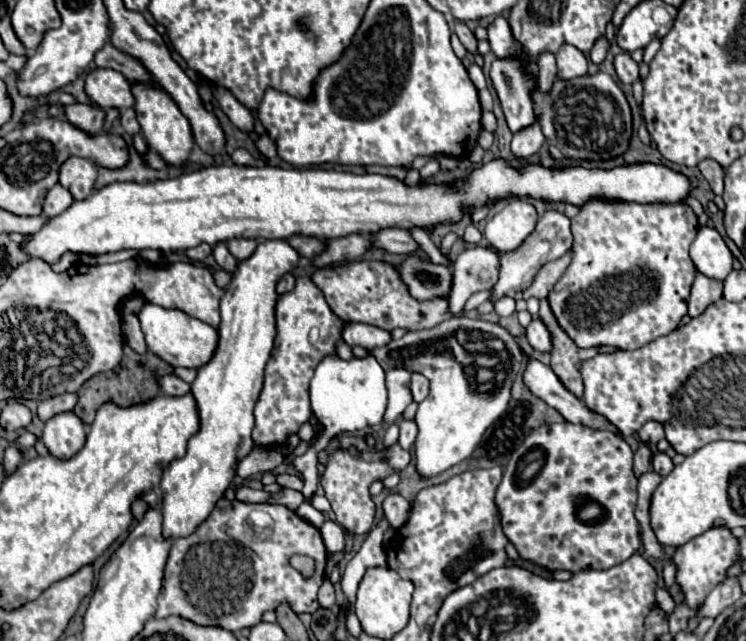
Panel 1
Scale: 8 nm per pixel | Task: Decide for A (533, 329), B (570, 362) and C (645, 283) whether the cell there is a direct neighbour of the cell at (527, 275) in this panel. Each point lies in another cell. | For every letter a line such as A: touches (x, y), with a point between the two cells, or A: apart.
A: apart
B: apart
C: touches (571, 233)

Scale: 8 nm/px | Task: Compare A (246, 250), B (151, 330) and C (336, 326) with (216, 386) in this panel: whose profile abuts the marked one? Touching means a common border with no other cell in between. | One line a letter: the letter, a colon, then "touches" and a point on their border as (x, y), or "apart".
A: touches (251, 254)
B: touches (213, 350)
C: touches (264, 372)

